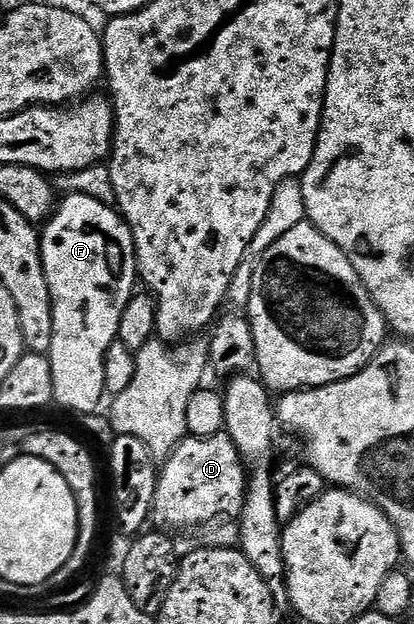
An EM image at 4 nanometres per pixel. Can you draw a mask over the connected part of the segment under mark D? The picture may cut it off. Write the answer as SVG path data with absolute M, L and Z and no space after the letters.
M227 432L213 436L188 436L159 469L150 520L160 530L196 528L211 520L219 521L231 517L228 516L231 512L232 515L239 514L244 509L247 490L246 465L238 454L238 446L234 446Z

